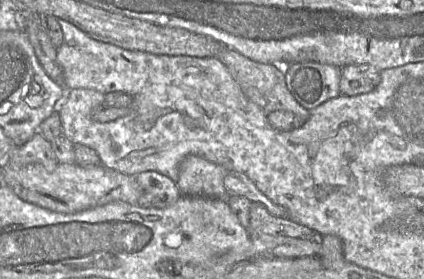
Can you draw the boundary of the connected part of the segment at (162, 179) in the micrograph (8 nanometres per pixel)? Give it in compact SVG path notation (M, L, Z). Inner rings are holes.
M142 172L134 178L141 190L141 196L136 204L138 207L166 208L181 197L177 184L158 172Z

